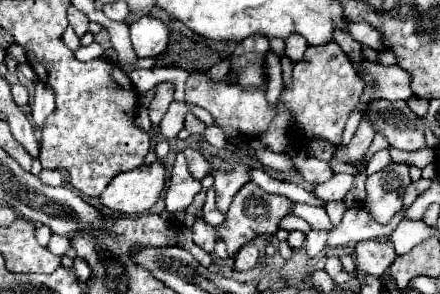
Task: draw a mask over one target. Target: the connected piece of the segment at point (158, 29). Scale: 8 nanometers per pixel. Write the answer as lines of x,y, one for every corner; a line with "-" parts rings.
144,16
130,24
130,38
138,58
156,58
168,46
168,28
160,20

